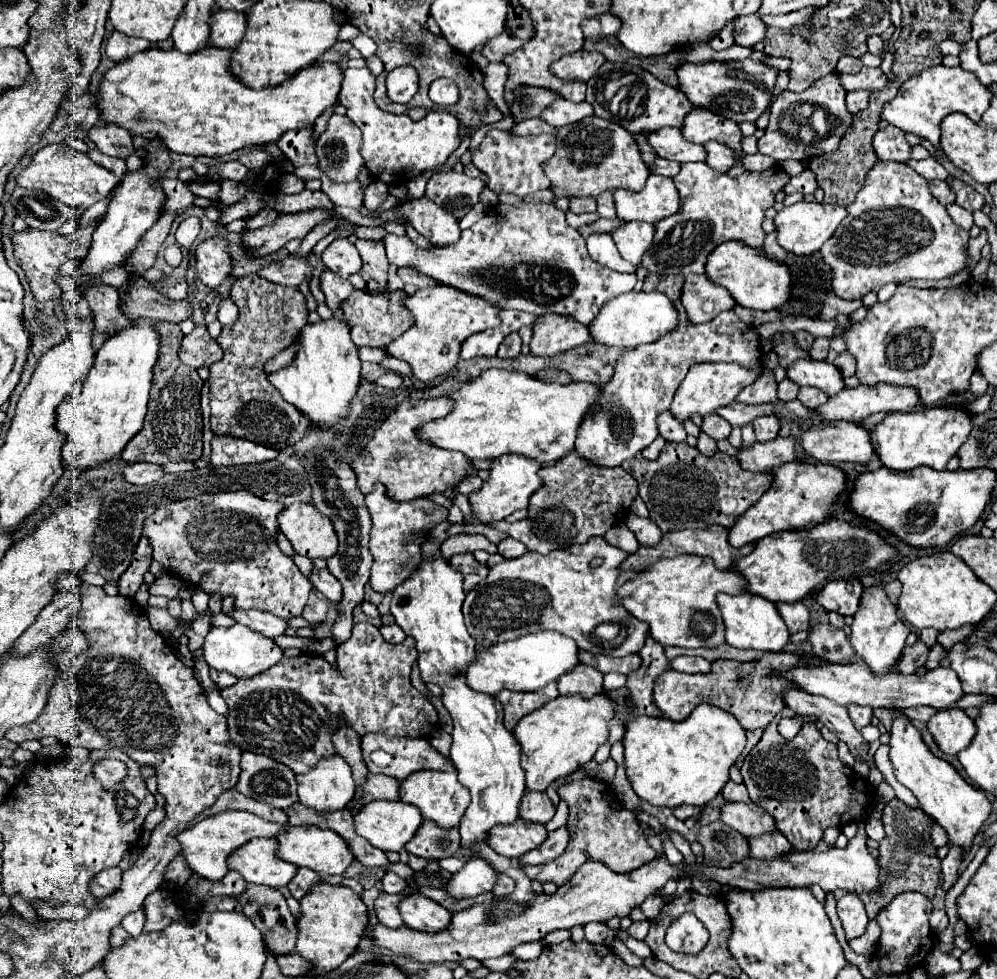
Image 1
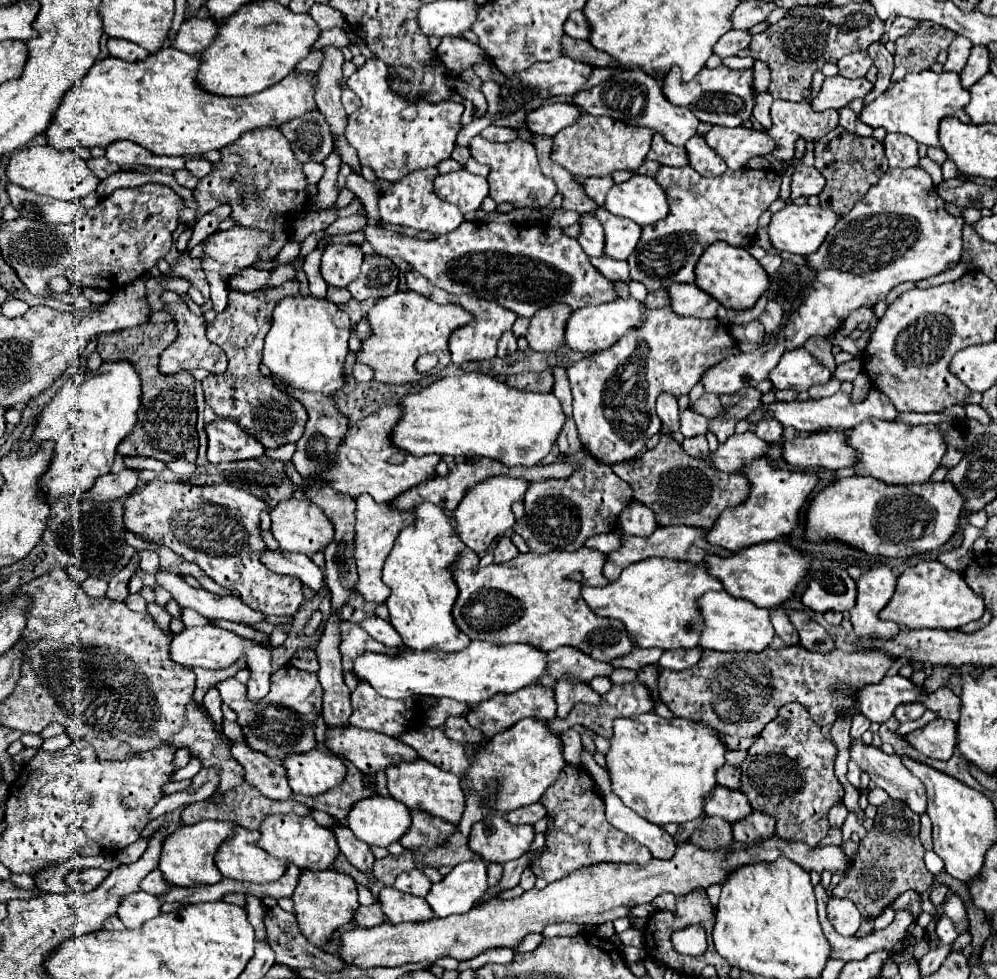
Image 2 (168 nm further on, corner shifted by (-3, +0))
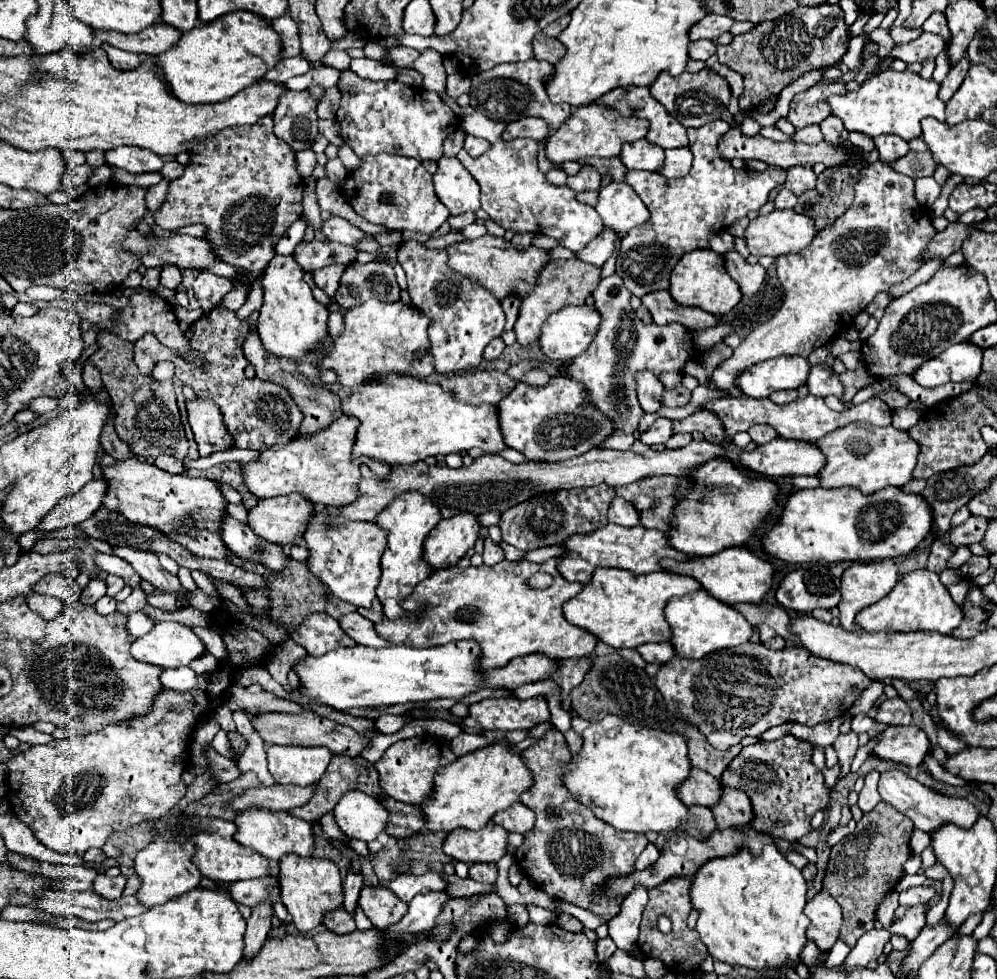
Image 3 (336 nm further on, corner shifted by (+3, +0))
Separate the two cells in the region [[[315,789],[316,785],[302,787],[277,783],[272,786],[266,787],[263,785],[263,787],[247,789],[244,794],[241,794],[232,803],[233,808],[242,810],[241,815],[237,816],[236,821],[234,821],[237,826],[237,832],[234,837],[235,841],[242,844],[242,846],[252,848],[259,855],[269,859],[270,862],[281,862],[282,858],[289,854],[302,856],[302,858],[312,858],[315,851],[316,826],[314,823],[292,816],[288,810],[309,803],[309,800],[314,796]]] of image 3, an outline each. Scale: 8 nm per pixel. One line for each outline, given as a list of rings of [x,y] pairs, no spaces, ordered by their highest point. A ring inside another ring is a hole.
[[[273,784],[272,786],[247,789],[244,794],[235,799],[232,807],[242,811],[252,807],[269,808],[276,811],[288,811],[291,808],[309,803],[316,785],[294,786]]]
[[[252,807],[242,811],[234,823],[237,826],[235,841],[242,846],[252,848],[270,862],[281,862],[282,858],[289,854],[302,856],[302,858],[313,857],[316,826],[314,823],[292,816],[289,811]]]

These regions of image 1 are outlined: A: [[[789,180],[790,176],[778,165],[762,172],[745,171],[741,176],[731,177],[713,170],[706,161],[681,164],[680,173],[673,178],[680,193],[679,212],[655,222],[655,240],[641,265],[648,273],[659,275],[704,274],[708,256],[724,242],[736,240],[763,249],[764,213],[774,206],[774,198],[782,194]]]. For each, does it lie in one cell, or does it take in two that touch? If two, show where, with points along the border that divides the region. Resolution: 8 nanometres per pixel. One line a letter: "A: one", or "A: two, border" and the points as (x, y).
A: one

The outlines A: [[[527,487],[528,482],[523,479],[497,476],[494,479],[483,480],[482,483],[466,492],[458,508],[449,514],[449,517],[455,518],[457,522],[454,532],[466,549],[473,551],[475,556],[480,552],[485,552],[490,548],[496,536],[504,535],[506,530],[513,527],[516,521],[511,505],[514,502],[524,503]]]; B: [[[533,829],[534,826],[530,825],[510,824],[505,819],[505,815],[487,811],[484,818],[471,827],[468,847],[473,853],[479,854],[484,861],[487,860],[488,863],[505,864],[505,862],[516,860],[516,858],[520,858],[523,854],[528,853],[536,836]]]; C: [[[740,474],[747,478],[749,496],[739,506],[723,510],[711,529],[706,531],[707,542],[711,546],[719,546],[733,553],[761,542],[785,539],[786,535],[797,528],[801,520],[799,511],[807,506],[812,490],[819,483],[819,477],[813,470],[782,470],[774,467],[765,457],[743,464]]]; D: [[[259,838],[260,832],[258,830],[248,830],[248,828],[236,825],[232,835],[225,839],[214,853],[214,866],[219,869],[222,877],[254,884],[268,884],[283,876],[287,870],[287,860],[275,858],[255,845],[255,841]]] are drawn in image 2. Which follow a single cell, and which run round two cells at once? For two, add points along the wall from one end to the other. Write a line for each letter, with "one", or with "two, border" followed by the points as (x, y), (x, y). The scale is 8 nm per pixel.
A: one
B: one
C: one
D: one

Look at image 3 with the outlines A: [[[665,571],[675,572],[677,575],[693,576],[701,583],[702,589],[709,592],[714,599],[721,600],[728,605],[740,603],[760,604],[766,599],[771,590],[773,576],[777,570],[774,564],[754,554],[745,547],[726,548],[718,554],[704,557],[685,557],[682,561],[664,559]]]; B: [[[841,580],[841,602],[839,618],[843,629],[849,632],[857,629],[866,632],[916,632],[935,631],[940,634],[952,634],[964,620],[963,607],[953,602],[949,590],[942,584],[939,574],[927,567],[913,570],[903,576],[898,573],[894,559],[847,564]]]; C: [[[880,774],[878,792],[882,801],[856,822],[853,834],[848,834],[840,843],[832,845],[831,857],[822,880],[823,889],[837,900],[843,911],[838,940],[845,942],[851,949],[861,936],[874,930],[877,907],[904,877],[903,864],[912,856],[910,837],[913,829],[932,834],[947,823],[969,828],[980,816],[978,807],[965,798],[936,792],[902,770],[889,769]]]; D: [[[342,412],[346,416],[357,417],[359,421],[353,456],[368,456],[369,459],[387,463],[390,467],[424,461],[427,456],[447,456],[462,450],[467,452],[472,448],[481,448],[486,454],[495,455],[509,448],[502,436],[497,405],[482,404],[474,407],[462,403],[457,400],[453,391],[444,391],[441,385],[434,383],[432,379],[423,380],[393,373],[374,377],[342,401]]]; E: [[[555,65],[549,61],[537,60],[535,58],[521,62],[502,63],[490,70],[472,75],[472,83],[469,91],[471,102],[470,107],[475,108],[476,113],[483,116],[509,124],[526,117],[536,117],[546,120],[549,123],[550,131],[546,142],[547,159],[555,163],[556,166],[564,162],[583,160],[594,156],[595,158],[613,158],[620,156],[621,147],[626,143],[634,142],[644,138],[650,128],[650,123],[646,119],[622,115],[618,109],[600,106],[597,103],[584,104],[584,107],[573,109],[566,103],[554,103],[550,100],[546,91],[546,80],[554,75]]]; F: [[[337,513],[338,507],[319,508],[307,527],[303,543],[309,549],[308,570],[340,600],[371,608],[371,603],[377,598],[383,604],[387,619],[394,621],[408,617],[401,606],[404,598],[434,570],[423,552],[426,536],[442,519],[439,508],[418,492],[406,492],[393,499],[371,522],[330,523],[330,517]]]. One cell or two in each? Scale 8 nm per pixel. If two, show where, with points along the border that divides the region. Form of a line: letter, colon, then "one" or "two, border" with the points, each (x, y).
A: one
B: two, border (900, 575), (893, 587), (883, 597), (867, 605), (856, 614), (855, 623), (860, 628)
C: two, border (882, 801), (901, 811), (912, 822), (914, 827)
D: one
E: two, border (573, 109), (570, 115), (548, 137)
F: two, border (374, 522), (387, 533), (385, 549), (380, 557), (381, 573), (375, 587), (376, 597)

